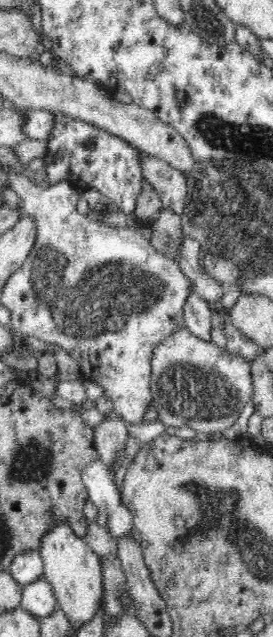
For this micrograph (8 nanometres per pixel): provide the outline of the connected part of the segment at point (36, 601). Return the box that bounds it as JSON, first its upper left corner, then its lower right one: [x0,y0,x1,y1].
[20,577,57,619]

